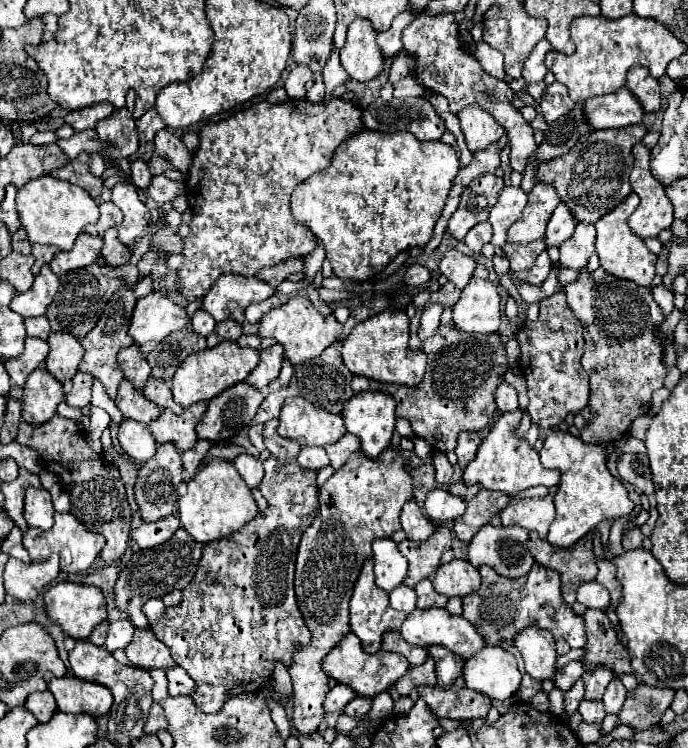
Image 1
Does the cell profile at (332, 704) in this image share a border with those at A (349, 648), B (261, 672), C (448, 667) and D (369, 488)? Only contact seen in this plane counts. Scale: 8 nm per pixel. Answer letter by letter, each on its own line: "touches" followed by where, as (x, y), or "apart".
A: touches (348, 687)
B: apart
C: apart
D: touches (323, 701)

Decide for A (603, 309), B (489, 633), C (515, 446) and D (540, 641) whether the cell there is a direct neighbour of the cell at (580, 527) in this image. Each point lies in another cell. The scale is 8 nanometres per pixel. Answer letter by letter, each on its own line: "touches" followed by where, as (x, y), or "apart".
A: touches (587, 441)
B: apart
C: touches (549, 468)
D: apart

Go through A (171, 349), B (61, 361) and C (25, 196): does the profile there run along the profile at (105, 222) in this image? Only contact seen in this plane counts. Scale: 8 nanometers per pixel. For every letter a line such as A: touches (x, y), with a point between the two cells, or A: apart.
A: apart
B: apart
C: touches (96, 222)

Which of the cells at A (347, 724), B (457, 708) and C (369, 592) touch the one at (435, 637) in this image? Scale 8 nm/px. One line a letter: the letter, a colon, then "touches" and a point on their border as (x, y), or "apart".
A: apart
B: apart
C: touches (402, 623)

